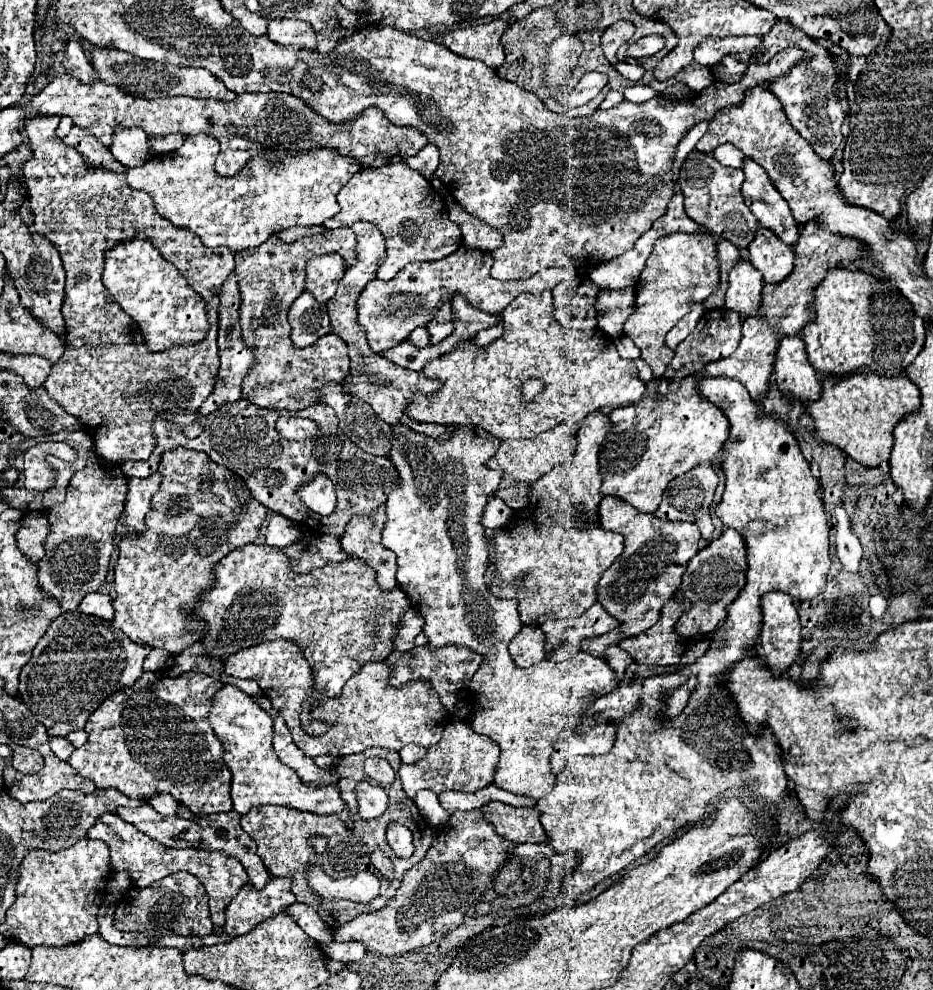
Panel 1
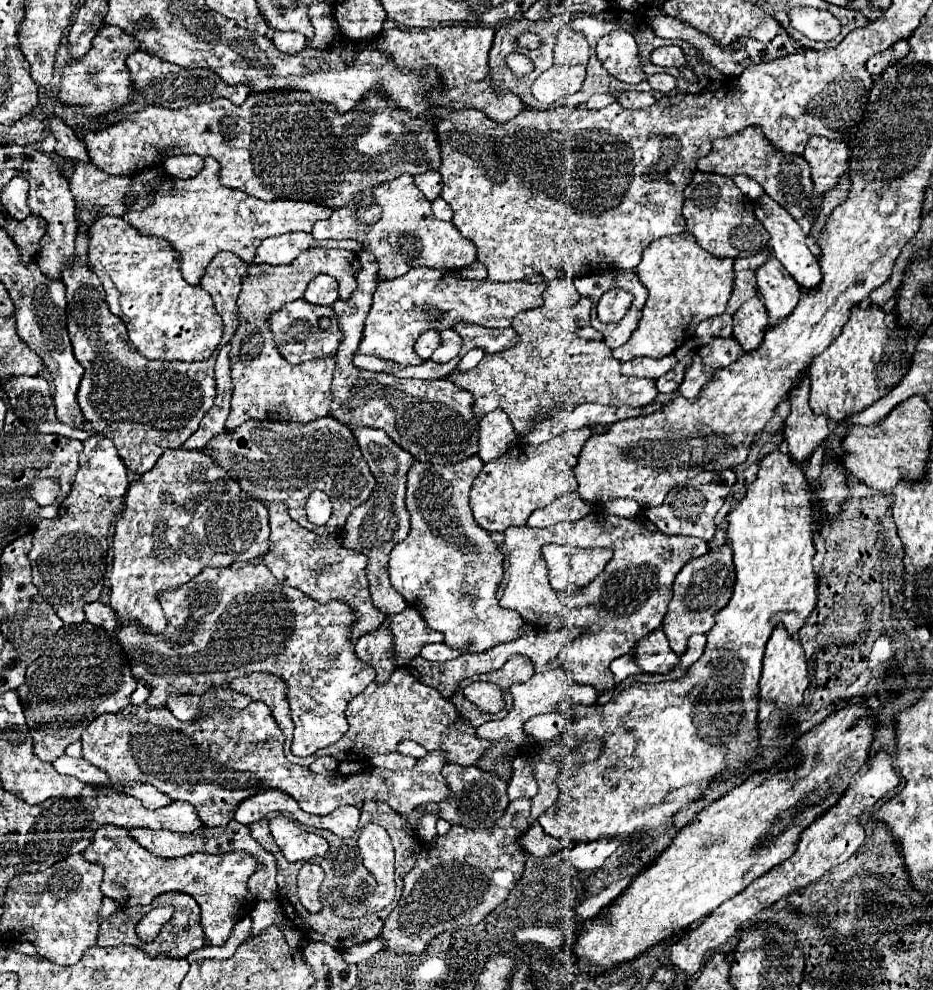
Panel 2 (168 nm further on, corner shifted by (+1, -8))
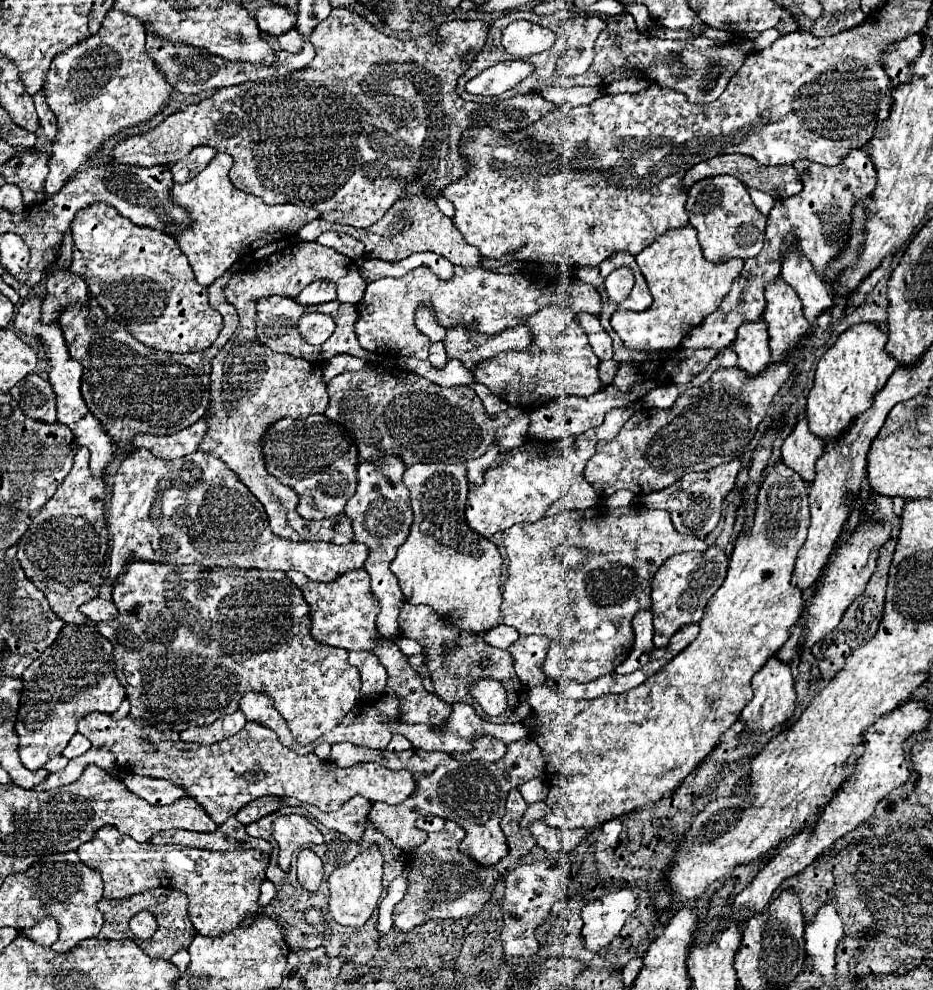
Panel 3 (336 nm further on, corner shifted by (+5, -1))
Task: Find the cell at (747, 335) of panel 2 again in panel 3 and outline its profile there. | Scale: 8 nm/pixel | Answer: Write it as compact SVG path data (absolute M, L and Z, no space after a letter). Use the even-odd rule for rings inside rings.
M765 321L741 325L733 349L739 357L739 369L743 369L749 377L763 373L773 363Z

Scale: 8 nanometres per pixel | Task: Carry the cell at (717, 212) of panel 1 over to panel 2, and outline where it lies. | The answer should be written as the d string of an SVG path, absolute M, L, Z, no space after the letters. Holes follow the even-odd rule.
M697 170L683 190L683 196L683 216L687 222L687 230L707 252L721 258L751 258L767 246L769 234L763 224L757 222L757 218L753 216L753 200L747 198L733 184L731 178Z

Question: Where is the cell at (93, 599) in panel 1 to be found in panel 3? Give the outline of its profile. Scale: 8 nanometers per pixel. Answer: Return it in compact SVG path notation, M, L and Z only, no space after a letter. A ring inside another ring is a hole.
M93 599L85 605L81 605L81 613L85 613L91 621L99 623L99 621L107 621L107 619L113 619L117 617L117 607L113 605L113 601L105 601L105 599Z

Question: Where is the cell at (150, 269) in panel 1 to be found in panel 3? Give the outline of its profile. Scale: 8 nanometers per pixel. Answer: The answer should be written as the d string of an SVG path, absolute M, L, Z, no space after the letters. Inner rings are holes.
M107 203L77 211L71 221L73 261L69 271L85 279L99 307L151 349L167 353L203 351L217 339L223 317L209 305L207 289L195 281L179 243L155 229L133 225Z

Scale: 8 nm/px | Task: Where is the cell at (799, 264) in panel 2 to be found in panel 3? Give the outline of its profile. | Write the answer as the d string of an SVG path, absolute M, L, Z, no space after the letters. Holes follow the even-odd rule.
M793 241L785 245L785 265L781 269L781 277L795 289L803 303L805 319L811 323L811 327L815 327L817 317L833 305L833 297L827 283L813 273L813 265L809 265L809 261L797 253L797 245L793 245Z

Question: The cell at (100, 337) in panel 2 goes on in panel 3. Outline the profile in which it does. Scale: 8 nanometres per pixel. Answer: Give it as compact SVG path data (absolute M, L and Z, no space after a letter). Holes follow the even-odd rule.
M225 273L213 285L209 285L209 303L223 315L223 329L215 343L201 353L173 355L149 349L123 327L119 327L119 323L105 317L95 299L91 299L89 307L73 305L63 313L59 325L69 349L69 357L83 365L83 399L121 451L133 451L131 439L137 433L173 435L205 415L209 405L211 361L239 325L237 311L221 293L221 287L225 287L229 275L233 273Z

